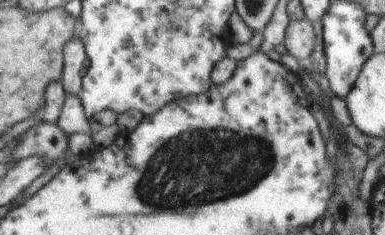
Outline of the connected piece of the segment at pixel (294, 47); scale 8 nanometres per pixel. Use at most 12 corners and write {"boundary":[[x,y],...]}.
{"boundary":[[307,19],[288,21],[283,46],[303,63],[315,36]]}

